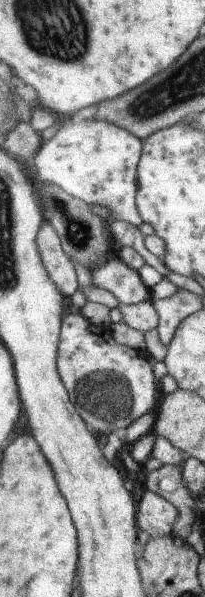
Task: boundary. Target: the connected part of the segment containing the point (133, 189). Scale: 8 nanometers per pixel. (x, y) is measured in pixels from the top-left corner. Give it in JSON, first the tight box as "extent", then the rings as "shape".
{"extent":[33,117,144,228],"shape":[[[67,117],[56,134],[41,146],[33,177],[61,186],[71,195],[79,193],[85,201],[107,206],[115,220],[128,221],[138,228],[144,222],[137,205],[138,165],[143,150],[143,140],[117,124],[95,117],[77,123]]]}

